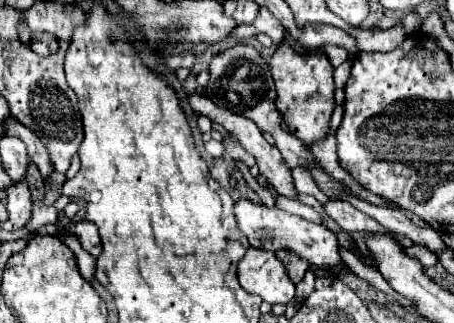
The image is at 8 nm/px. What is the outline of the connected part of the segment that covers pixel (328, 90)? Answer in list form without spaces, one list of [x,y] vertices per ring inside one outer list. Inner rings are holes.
[[[287,40],[279,44],[275,54],[269,60],[269,68],[275,80],[275,90],[277,90],[277,108],[279,112],[285,114],[285,122],[299,140],[305,144],[323,140],[329,128],[329,118],[335,108],[333,102],[333,66],[329,58],[325,56],[323,50],[309,52],[309,54],[299,54],[295,52]]]

